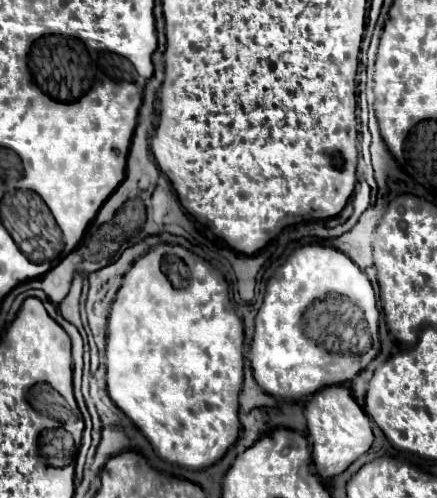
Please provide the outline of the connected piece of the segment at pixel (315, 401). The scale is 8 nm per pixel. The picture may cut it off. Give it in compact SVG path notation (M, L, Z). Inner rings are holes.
M332 385L314 393L306 405L306 421L308 437L312 441L312 462L322 481L331 480L344 469L348 469L348 465L364 455L374 441L368 415L360 409L356 399L352 397L352 391L344 385Z

